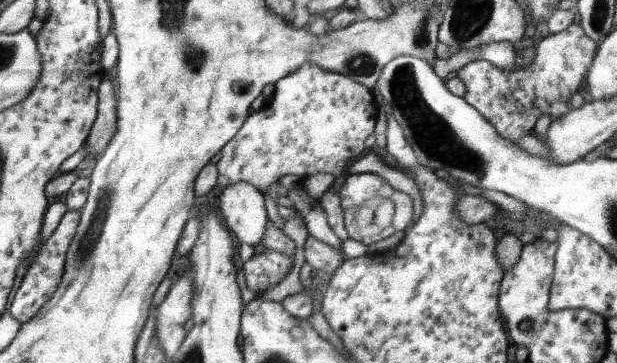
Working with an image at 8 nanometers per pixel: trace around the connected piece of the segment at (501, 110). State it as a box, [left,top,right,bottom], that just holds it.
[457,23,598,144]

